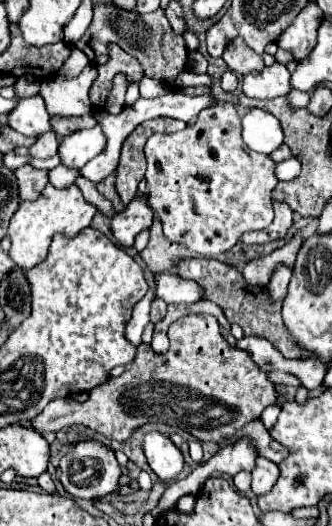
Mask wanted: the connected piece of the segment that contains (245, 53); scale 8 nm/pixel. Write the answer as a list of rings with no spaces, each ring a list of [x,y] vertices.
[[[233,39],[225,47],[223,59],[229,65],[229,69],[239,73],[239,75],[249,75],[249,73],[255,73],[255,71],[261,73],[263,67],[265,67],[263,57],[259,53],[255,53],[253,49],[249,49],[245,45],[245,41],[241,41],[241,39]]]

